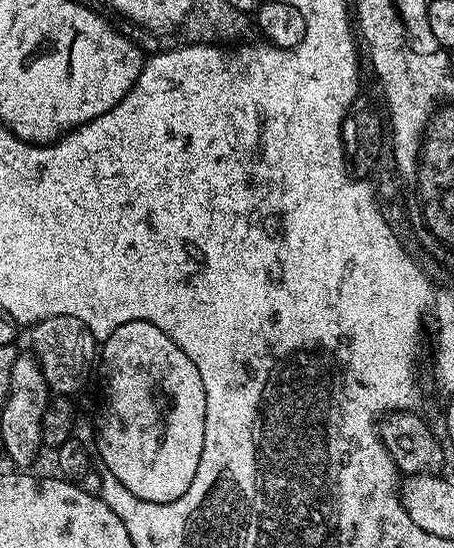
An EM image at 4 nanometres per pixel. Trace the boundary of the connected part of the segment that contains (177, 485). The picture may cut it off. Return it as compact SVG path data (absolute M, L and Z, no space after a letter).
M139 320L138 322L126 322L114 330L107 340L102 344L102 364L104 360L104 392L108 397L104 400L104 409L100 412L100 429L96 432L96 448L98 460L105 464L107 475L118 478L130 494L134 494L143 500L150 502L170 502L174 498L182 498L190 490L190 482L194 482L194 474L200 472L200 459L202 458L202 446L204 445L204 435L206 434L206 390L202 386L202 378L190 362L188 355L179 348L176 343L168 337L158 326L154 326L149 320Z

